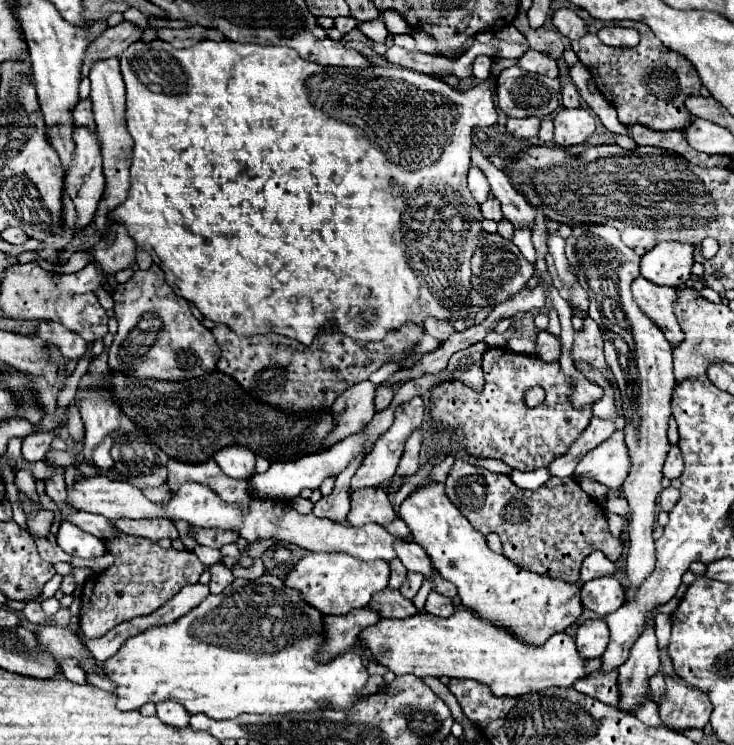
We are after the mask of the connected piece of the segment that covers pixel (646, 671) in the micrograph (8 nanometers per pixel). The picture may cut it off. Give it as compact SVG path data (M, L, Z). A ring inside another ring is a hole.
M648 624L644 634L632 646L630 658L618 668L618 690L620 690L620 710L628 712L628 708L636 708L640 704L640 696L648 696L650 684L648 680L656 676L660 666L660 652L656 646L654 628Z

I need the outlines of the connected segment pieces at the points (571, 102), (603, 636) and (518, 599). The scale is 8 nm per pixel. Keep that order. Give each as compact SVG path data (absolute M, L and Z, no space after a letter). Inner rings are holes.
M566 84L562 88L562 106L564 108L576 108L576 106L580 106L580 100L576 100L576 88L572 84Z
M602 618L586 620L576 632L576 650L584 660L600 658L608 646L610 630Z
M428 484L400 504L400 518L410 528L414 540L432 556L432 566L458 588L466 608L482 620L512 632L524 644L544 644L552 634L564 632L584 612L578 584L532 574L512 564L502 554L486 546L484 536L460 516L460 510L444 494L444 484Z

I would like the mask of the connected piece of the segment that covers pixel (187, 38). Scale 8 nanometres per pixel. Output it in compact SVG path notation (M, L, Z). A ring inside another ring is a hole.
M194 26L188 30L170 30L170 28L156 28L158 40L164 40L168 44L172 44L174 48L188 48L200 40L204 40L204 28Z

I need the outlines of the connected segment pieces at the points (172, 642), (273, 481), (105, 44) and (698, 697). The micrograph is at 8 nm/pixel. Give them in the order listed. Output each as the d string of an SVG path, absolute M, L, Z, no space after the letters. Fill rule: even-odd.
M260 576L258 580L244 580L244 578L236 578L230 586L224 588L222 594L210 594L200 606L196 606L194 610L190 610L188 614L184 614L182 618L174 620L172 624L166 624L166 626L152 626L132 638L128 638L120 650L110 656L102 668L104 668L104 674L116 684L114 688L114 694L118 696L118 702L116 702L116 708L120 710L140 710L146 702L164 702L164 700L174 700L174 702L180 702L188 714L206 714L210 716L212 720L228 720L228 718L236 718L238 714L270 714L270 716L284 716L284 714L290 714L290 712L314 712L314 710L320 710L322 702L324 700L330 700L330 708L350 708L356 700L358 700L358 692L366 686L366 680L368 680L368 672L360 660L358 654L354 652L346 652L346 654L340 654L336 656L332 662L328 664L320 664L316 660L316 652L320 648L324 640L324 618L322 614L308 606L300 594L288 586L284 586L284 582L276 576Z
M358 432L354 436L348 436L344 442L336 444L332 450L322 452L322 454L312 454L312 456L304 456L300 460L294 462L274 462L268 472L264 474L256 474L252 476L252 480L248 482L248 490L254 496L276 496L278 500L292 500L296 498L304 488L318 488L322 484L324 478L328 478L330 474L338 474L342 472L358 454L366 454L372 450L374 444L366 444L364 434Z
M122 22L120 26L106 28L90 46L84 56L84 68L82 68L82 78L88 76L92 68L92 60L98 60L100 56L112 56L120 58L120 54L134 42L138 42L142 36L142 30L132 26L130 22ZM92 52L100 52L100 56L92 56Z
M666 678L666 698L660 702L660 718L674 728L704 728L712 714L710 698L690 686Z

